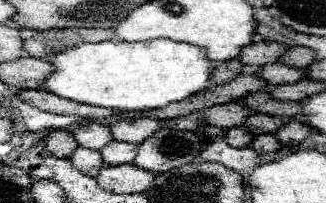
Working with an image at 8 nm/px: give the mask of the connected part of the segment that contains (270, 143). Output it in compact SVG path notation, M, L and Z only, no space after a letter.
M265 133L265 135L257 135L257 137L249 143L249 147L255 149L257 153L267 153L267 151L277 151L277 149L281 149L281 143L275 139L275 135Z

